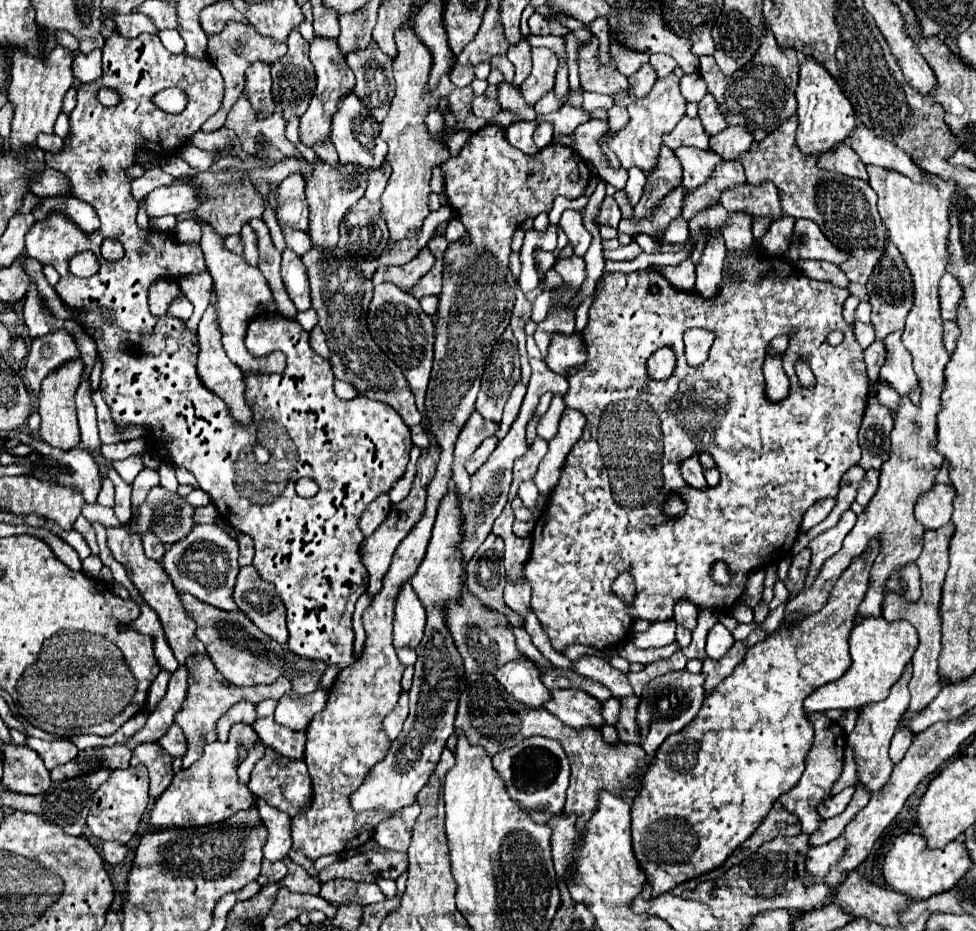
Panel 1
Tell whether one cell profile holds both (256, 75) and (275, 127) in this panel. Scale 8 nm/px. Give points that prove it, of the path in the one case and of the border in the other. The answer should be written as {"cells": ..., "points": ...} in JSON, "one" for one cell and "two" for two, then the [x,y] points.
{"cells":"two","points":[[245,89],[247,90],[246,94],[250,99],[251,105],[260,116],[269,116],[277,107]]}

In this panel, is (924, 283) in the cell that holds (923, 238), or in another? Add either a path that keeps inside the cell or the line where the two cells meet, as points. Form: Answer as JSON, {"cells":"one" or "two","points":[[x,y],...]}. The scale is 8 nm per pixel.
{"cells":"one","points":[[928,263]]}

